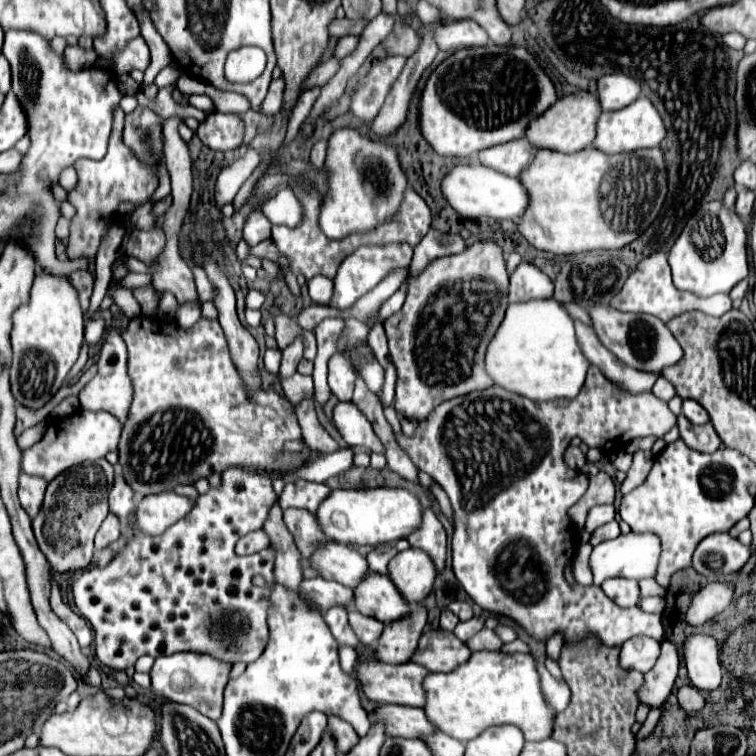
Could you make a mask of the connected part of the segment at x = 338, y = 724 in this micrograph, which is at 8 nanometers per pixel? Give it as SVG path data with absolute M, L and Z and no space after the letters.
M329 717L329 731L333 733L337 741L337 751L341 753L349 753L349 749L359 741L359 735L355 733L355 729L337 717Z

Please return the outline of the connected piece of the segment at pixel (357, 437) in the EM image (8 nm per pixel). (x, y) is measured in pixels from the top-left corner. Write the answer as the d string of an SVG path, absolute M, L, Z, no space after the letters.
M337 403L333 409L333 421L347 445L363 445L375 453L385 453L385 447L373 431L371 421L355 403Z

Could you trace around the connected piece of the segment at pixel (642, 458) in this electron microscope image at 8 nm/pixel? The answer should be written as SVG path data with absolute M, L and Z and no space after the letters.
M635 451L633 453L633 465L627 473L627 479L621 485L623 495L633 491L635 487L639 487L647 479L651 467L653 467L653 453L651 451Z

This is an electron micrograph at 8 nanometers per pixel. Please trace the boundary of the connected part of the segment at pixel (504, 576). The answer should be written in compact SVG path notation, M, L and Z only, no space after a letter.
M589 367L585 385L575 399L537 403L493 385L483 391L471 391L469 395L443 401L427 419L417 423L411 437L397 433L397 443L411 461L421 471L429 473L451 497L455 513L455 575L481 609L513 619L527 629L535 641L545 643L555 633L561 633L567 645L579 645L587 637L595 637L603 647L619 647L639 633L661 641L661 617L637 607L621 609L605 597L601 587L569 585L565 579L565 567L571 563L571 541L575 541L569 509L587 491L589 483L585 473L571 469L563 461L563 453L573 437L579 437L589 448L598 448L603 453L610 449L611 454L617 449L620 452L635 437L663 437L675 427L675 419L677 417L667 403L657 399L651 391L635 395L621 391L613 381L607 381L597 367Z

